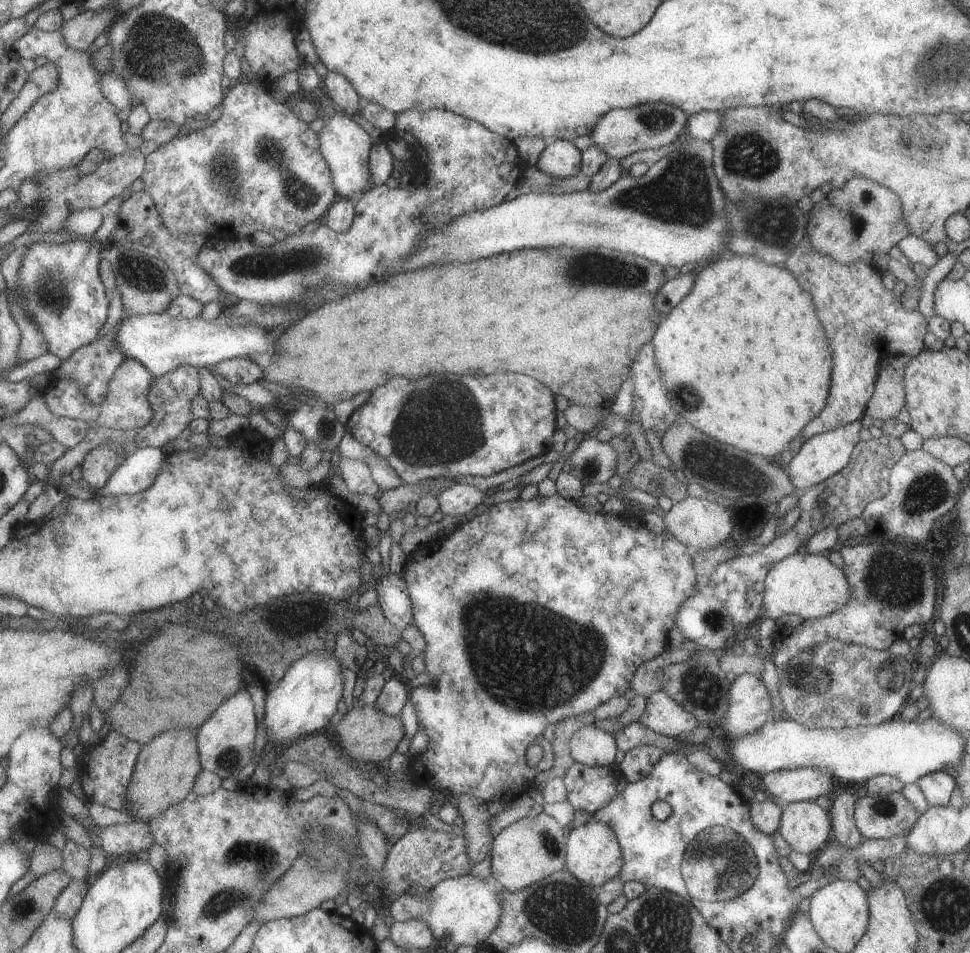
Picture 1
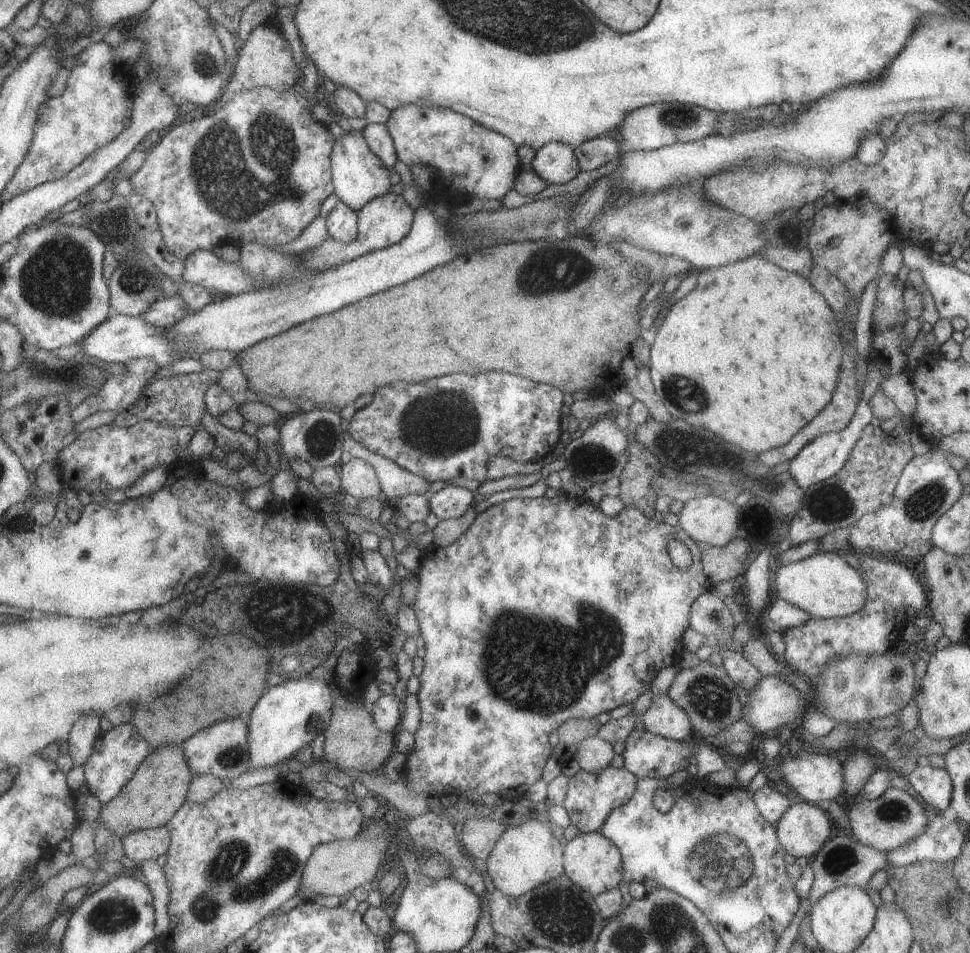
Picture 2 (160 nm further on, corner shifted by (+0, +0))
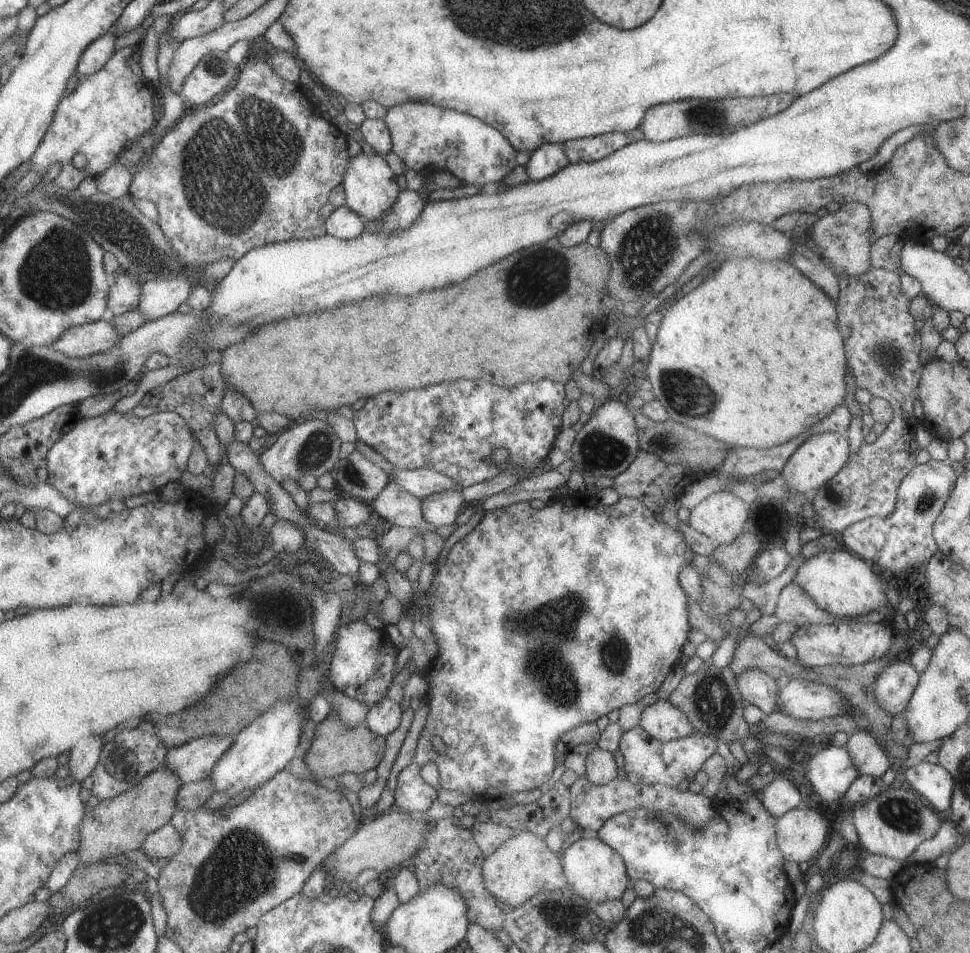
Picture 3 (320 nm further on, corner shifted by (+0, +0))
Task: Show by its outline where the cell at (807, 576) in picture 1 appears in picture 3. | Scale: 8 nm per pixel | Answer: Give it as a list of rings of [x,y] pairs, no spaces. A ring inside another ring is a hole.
[[[842,550],[823,551],[803,560],[791,581],[795,581],[820,609],[840,618],[856,617],[872,610],[877,611],[881,606],[887,607],[882,586],[884,580],[879,569],[869,568],[869,564],[861,557],[855,558],[855,554]]]

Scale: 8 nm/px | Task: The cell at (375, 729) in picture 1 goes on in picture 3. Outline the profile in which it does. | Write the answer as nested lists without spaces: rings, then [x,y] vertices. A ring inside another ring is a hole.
[[[330,709],[326,718],[315,725],[311,744],[301,758],[314,779],[335,778],[344,773],[361,776],[366,770],[377,766],[383,750],[384,737],[373,734],[364,723],[352,729],[346,727],[338,714]]]

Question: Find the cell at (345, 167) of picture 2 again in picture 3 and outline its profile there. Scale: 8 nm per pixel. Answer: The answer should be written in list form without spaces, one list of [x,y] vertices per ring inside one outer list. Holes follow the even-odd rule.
[[[363,151],[350,158],[343,175],[344,204],[365,221],[377,221],[387,213],[400,193],[395,183],[396,171],[387,166],[379,154],[366,154]]]

